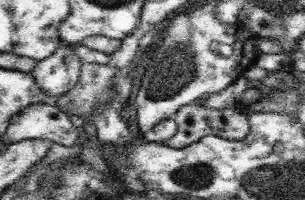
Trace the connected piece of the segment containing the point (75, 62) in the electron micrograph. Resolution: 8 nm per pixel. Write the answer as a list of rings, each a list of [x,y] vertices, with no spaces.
[[[62,43],[30,71],[45,96],[57,98],[77,85],[82,63],[73,50],[74,45]]]

